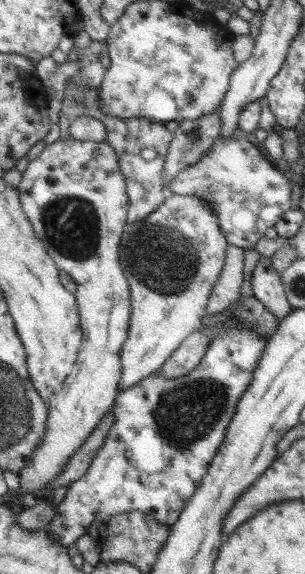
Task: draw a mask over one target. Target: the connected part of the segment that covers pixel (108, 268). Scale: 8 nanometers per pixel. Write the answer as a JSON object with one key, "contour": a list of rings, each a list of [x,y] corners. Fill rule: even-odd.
{"contour":[[[57,139],[33,160],[29,161],[18,186],[19,197],[33,230],[45,244],[49,256],[61,270],[66,270],[78,284],[75,295],[81,314],[81,327],[85,334],[81,356],[68,380],[49,406],[46,434],[33,452],[33,462],[19,474],[21,492],[38,494],[47,484],[58,478],[70,459],[84,446],[101,420],[112,410],[119,395],[122,376],[122,350],[129,340],[132,318],[132,292],[125,269],[121,266],[122,234],[129,225],[129,193],[121,159],[110,143],[89,139]]]}

